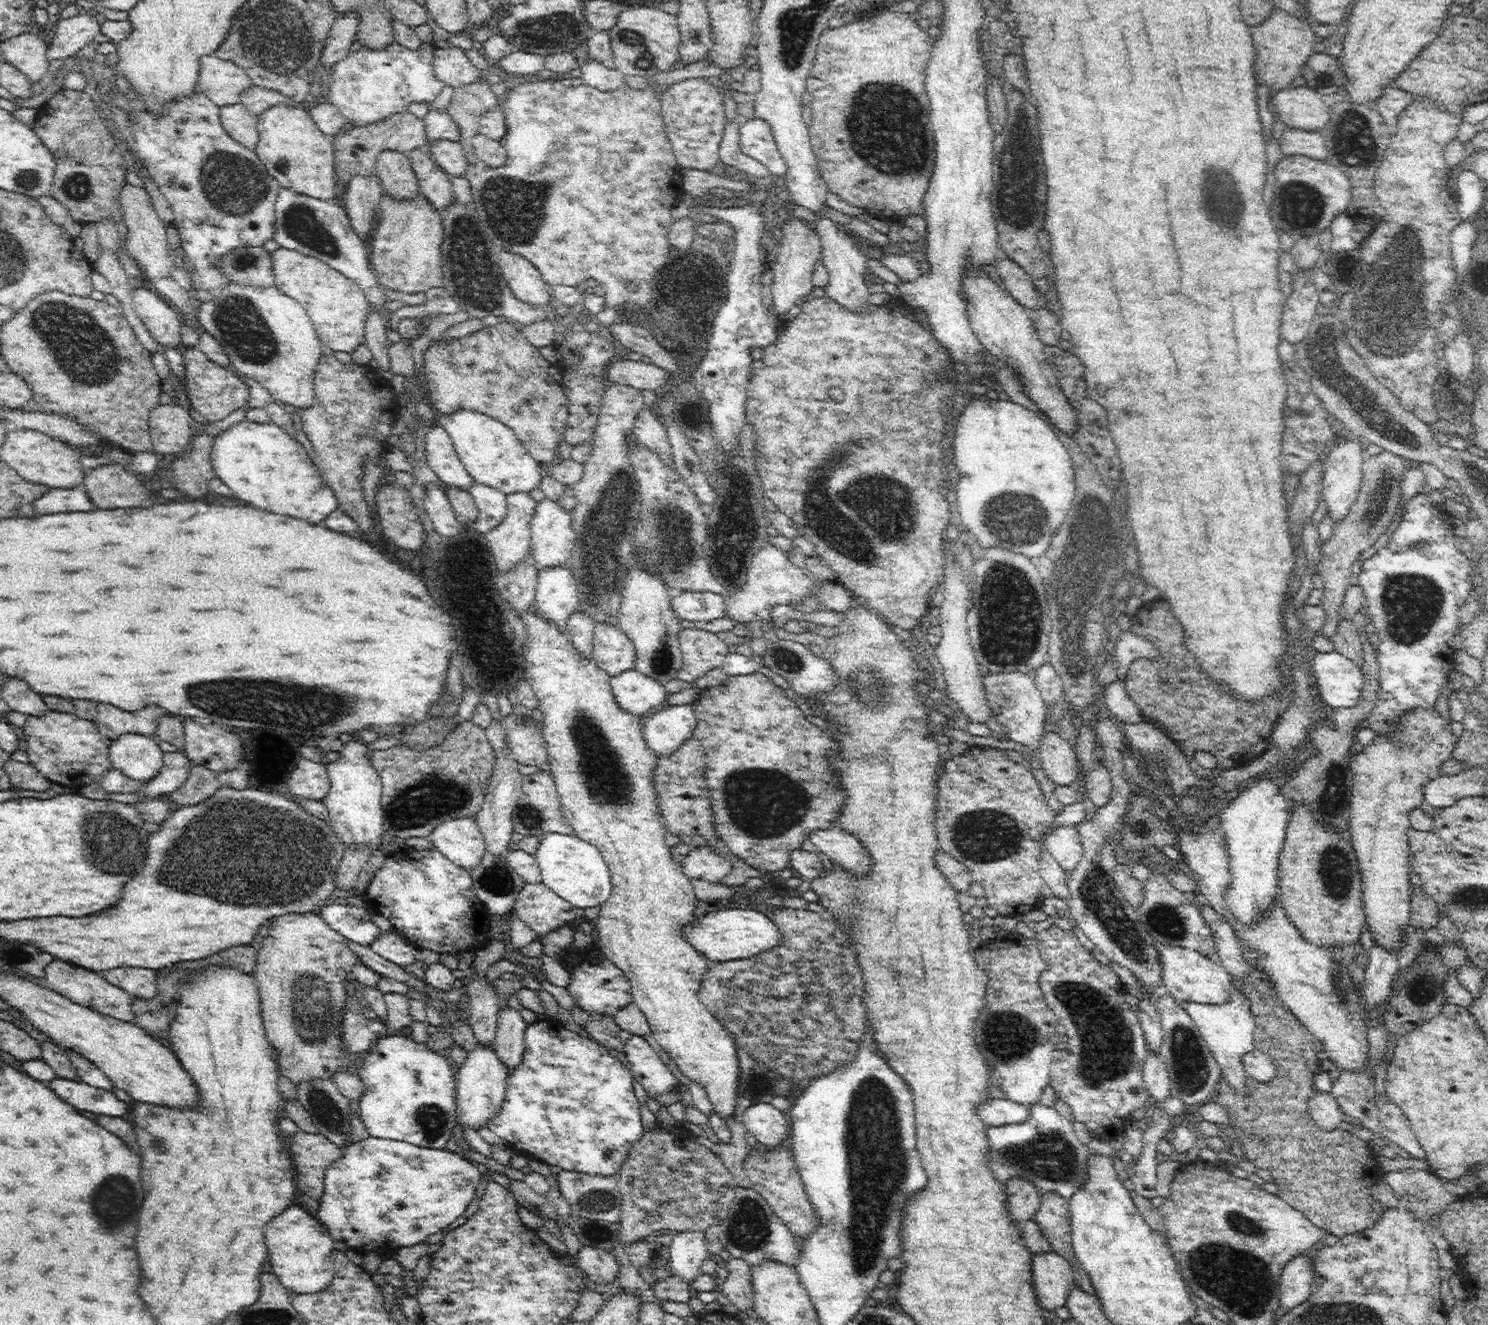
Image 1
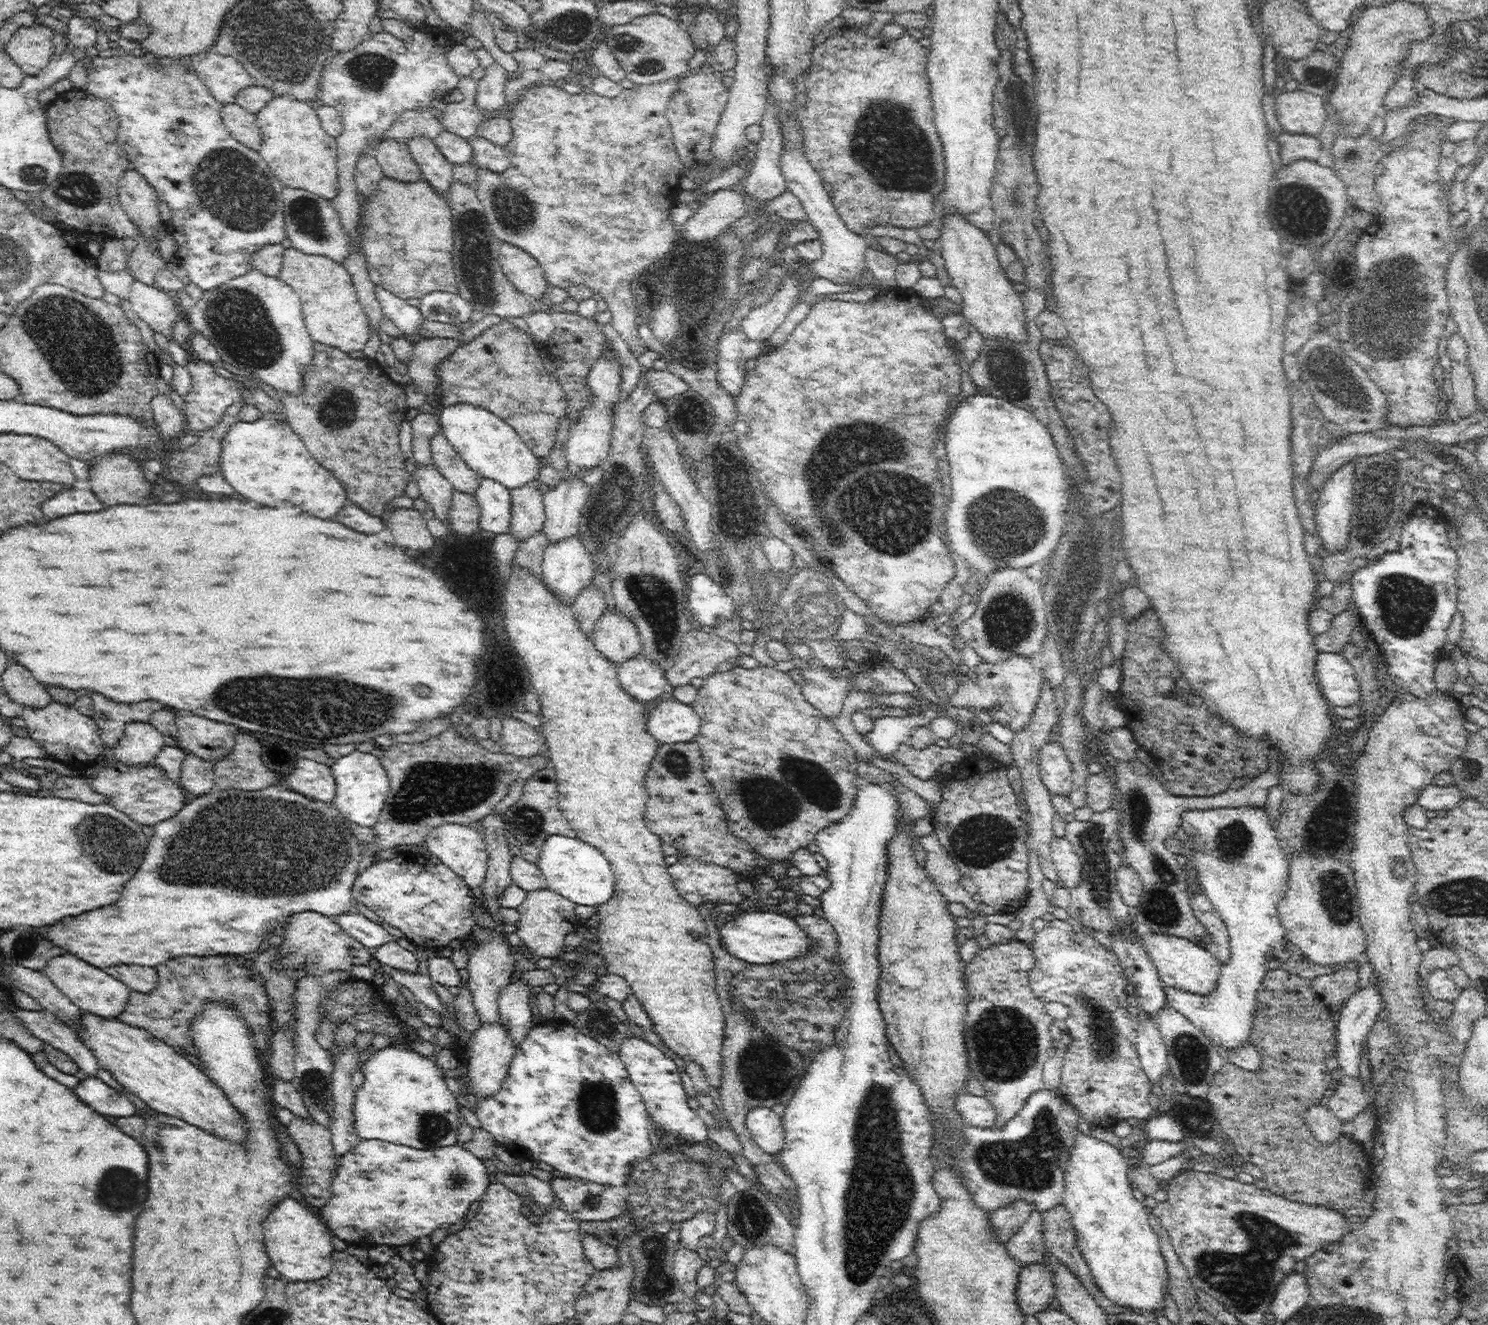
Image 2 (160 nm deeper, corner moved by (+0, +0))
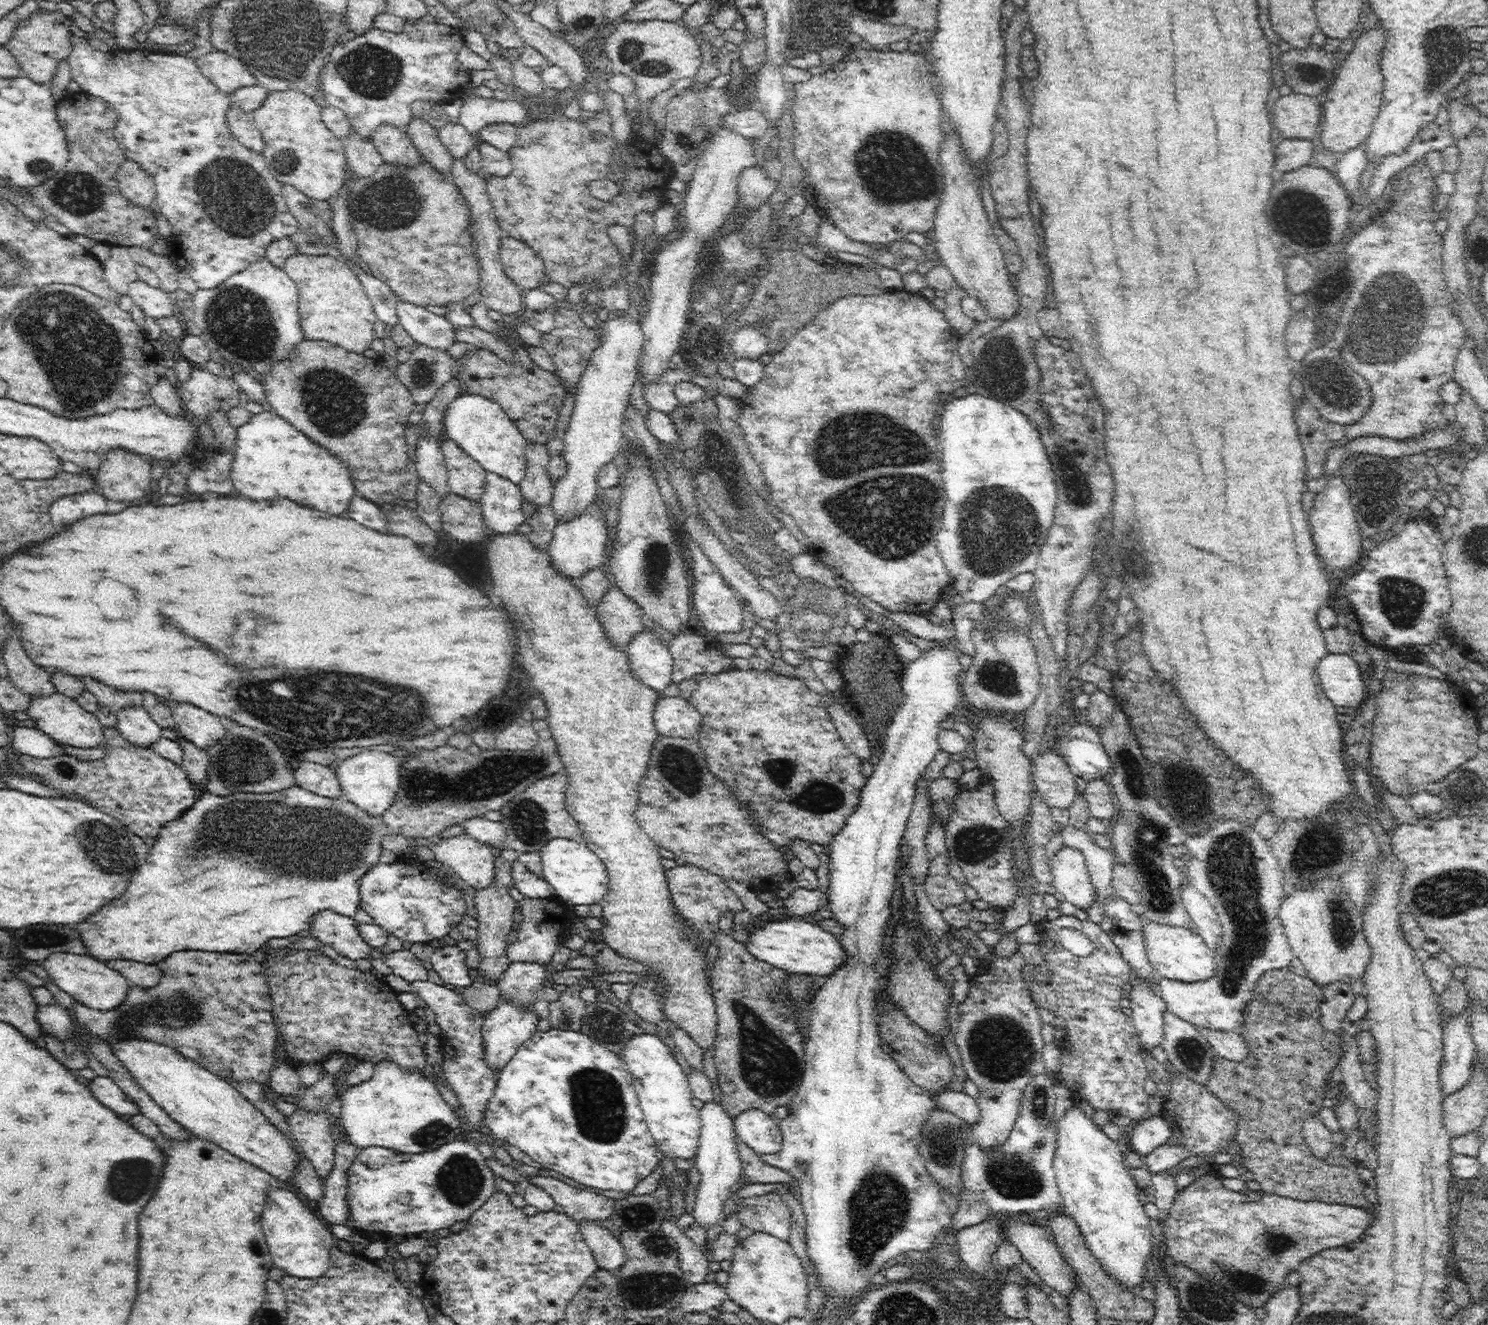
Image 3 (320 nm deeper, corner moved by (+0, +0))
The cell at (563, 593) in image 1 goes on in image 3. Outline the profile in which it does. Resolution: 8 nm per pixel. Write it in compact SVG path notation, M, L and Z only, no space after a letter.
M590 510L568 525L556 525L548 544L547 559L551 570L567 581L581 581L587 573L603 567L606 560L607 530L605 523L590 515Z

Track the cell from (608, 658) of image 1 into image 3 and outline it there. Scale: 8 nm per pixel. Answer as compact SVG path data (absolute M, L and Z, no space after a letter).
M609 587L602 604L595 610L595 618L602 625L604 639L616 650L625 648L645 631L639 607L622 596L620 589Z

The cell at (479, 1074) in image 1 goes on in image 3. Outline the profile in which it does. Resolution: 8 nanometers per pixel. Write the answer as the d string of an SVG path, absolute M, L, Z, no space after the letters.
M500 1001L496 1009L483 1018L481 1025L481 1057L486 1069L499 1074L514 1057L517 1047L537 1030L538 1018L536 1012L521 1012Z

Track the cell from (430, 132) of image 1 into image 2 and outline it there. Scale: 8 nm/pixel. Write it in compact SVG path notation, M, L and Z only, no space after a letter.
M464 98L464 102L446 103L438 113L438 120L441 125L441 132L459 136L463 139L470 139L479 134L476 129L478 112L472 112L472 100Z

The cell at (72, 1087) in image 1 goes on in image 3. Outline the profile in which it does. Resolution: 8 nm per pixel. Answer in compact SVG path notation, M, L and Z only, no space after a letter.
M96 1076L90 1082L90 1092L96 1100L102 1102L102 1106L108 1106L116 1114L128 1114L128 1116L138 1113L138 1107L130 1097L126 1096L116 1084L106 1076Z

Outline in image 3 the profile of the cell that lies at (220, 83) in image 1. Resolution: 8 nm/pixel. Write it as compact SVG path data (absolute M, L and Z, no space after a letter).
M214 51L195 59L198 71L218 88L224 96L238 88L255 86L255 77L236 58L224 52Z

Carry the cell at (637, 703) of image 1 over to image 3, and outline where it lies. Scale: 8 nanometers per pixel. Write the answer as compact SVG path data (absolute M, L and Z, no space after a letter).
M640 633L625 648L626 670L646 690L664 691L672 683L672 655L650 633Z

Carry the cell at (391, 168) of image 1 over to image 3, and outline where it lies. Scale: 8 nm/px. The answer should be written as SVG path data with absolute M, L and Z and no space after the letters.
M382 126L370 141L387 165L413 169L423 163L407 132L398 128Z

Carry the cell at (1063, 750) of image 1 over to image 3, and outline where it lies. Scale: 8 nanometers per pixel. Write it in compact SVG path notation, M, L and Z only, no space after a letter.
M1058 748L1047 749L1032 764L1032 783L1044 802L1067 808L1076 794L1077 776Z

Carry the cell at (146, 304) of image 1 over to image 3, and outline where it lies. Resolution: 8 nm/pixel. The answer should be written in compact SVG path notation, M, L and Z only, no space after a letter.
M136 281L130 285L128 296L135 306L138 306L146 318L153 318L159 322L161 318L179 313L179 305L170 294L160 288L152 287L143 281Z

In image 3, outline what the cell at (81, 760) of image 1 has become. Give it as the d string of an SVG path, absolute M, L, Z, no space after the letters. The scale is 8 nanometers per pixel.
M54 693L48 698L32 697L28 702L26 714L36 722L36 729L44 732L54 743L62 746L67 752L92 751L95 746L105 740L104 728L98 722L97 716L82 709L75 699Z

